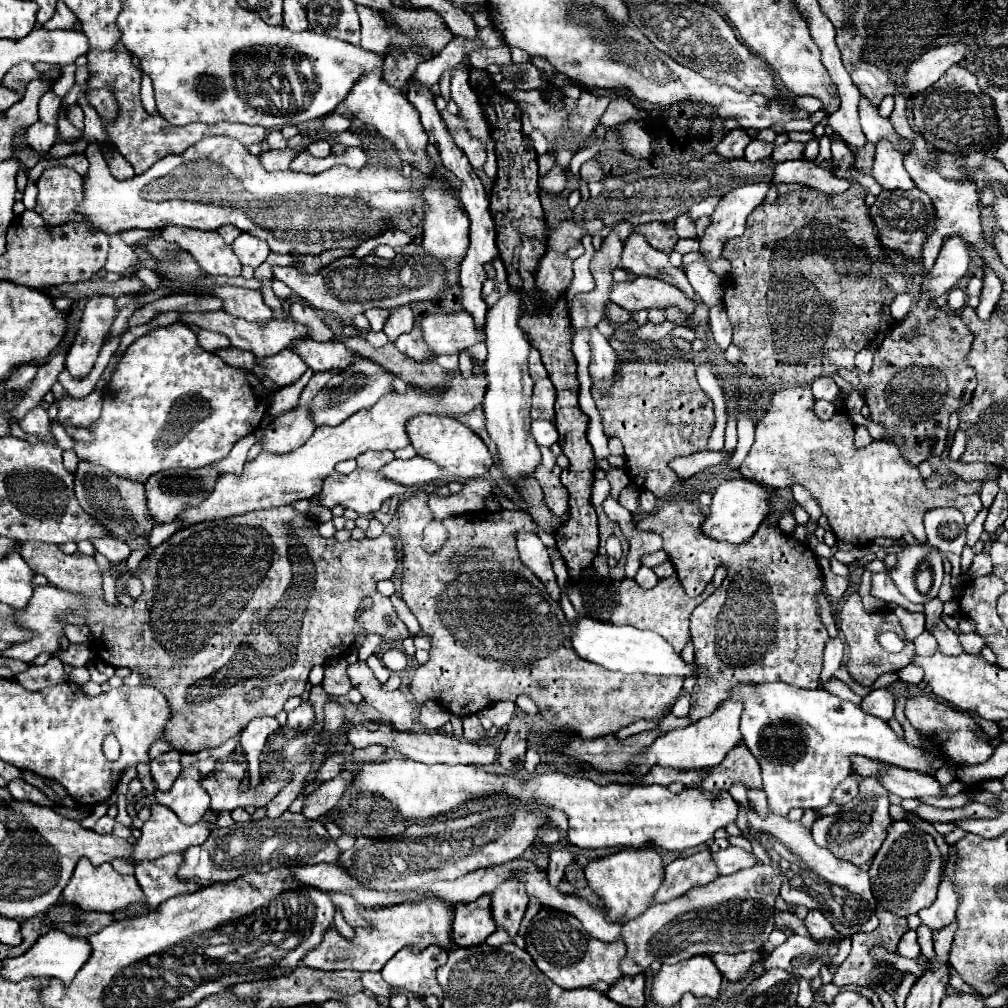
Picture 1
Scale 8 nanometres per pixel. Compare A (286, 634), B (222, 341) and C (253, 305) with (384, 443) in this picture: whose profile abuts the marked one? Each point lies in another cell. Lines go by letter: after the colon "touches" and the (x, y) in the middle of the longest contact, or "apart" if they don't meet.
A: touches (237, 514)
B: apart
C: apart

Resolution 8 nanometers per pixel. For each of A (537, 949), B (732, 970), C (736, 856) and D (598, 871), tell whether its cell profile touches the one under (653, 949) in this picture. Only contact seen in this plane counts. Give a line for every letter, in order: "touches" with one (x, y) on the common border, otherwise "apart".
A: touches (623, 956)
B: touches (736, 953)
C: touches (739, 870)
D: touches (638, 915)

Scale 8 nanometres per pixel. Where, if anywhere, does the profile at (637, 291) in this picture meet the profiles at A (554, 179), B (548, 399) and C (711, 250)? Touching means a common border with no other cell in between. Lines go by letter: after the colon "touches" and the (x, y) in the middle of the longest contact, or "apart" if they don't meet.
A: apart
B: apart
C: apart

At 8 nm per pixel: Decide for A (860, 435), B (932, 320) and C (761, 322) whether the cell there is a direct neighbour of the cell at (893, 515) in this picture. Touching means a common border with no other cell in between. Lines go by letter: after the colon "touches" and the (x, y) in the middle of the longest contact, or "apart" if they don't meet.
A: touches (854, 442)
B: touches (899, 452)
C: touches (801, 386)

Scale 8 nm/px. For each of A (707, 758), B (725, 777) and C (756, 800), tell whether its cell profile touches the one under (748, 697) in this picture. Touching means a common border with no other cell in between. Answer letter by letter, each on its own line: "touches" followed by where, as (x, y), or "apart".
A: touches (740, 715)
B: touches (758, 762)
C: touches (766, 800)

